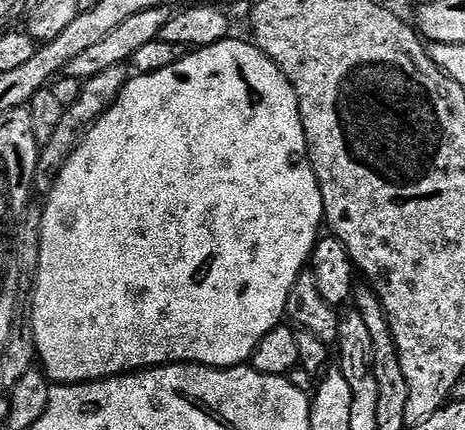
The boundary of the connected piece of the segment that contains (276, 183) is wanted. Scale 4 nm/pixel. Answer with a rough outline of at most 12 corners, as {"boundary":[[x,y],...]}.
{"boundary":[[254,42],[128,81],[67,158],[59,385],[246,364],[325,223]]}

